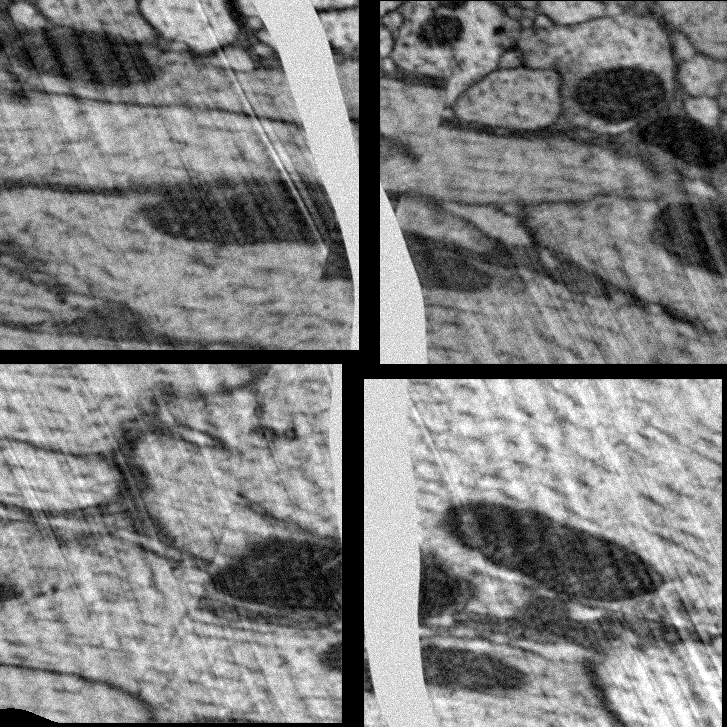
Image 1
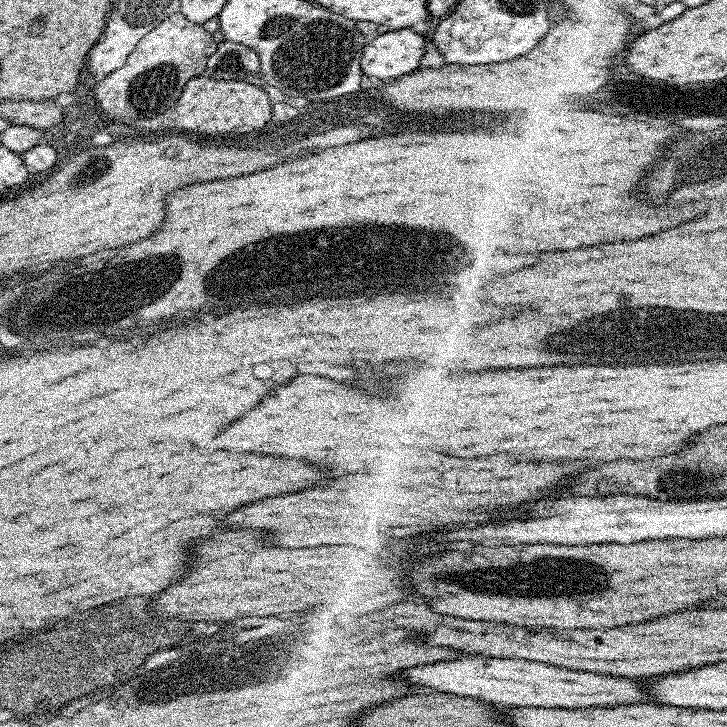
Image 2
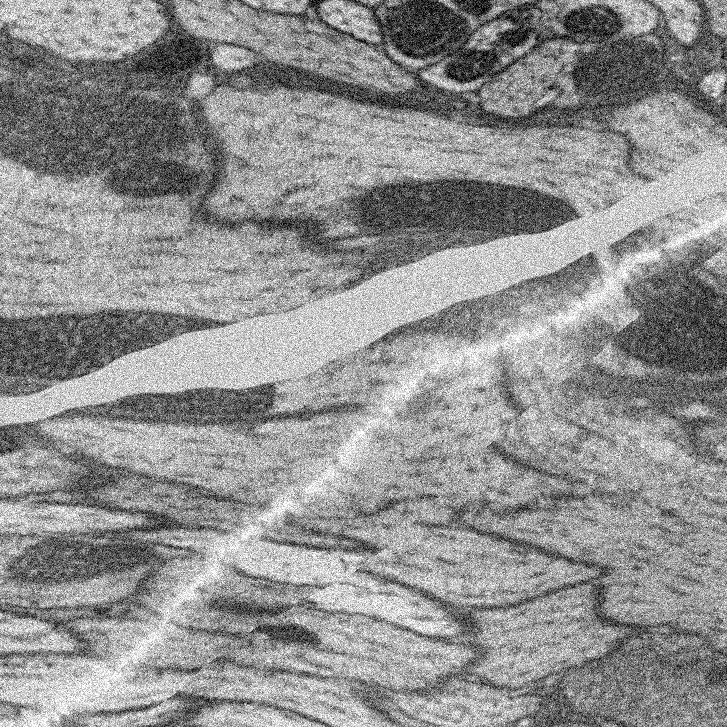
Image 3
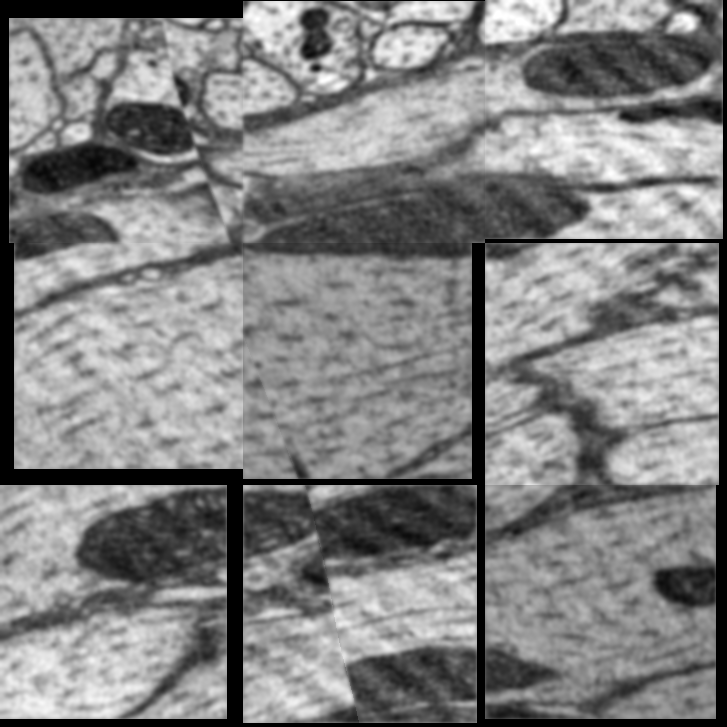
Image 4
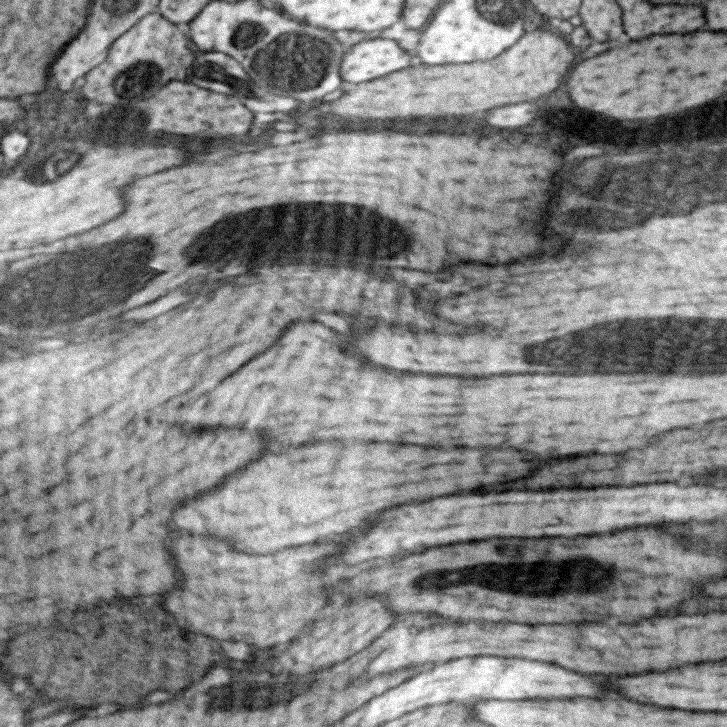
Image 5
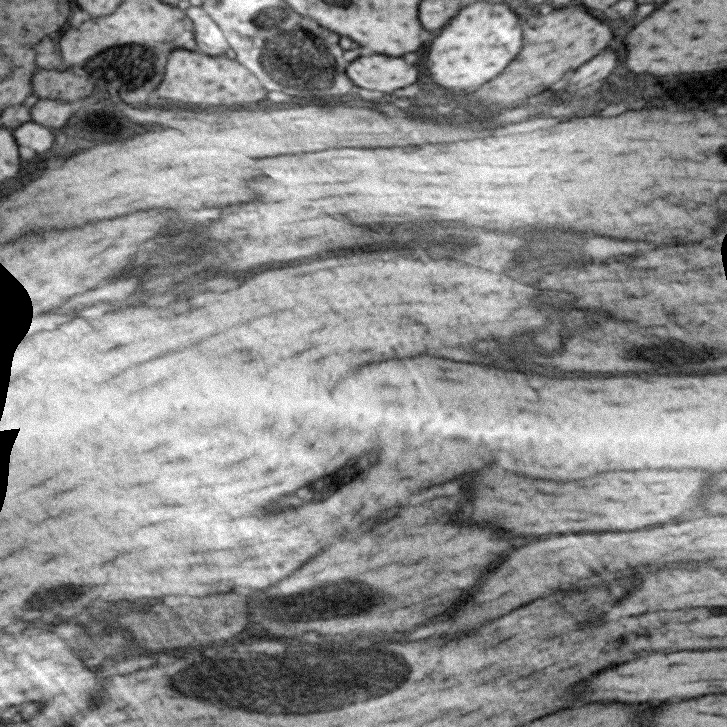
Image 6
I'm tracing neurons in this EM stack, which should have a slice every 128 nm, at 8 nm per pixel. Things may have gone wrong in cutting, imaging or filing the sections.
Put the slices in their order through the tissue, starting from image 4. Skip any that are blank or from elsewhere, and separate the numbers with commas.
4, 1, 6, 2, 5, 3

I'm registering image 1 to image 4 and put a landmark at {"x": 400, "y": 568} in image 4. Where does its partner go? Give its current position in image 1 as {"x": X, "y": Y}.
{"x": 260, "y": 624}

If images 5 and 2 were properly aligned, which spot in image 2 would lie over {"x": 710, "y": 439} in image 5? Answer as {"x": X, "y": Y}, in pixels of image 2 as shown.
{"x": 691, "y": 445}

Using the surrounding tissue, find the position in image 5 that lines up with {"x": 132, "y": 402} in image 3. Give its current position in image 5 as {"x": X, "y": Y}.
{"x": 654, "y": 366}

